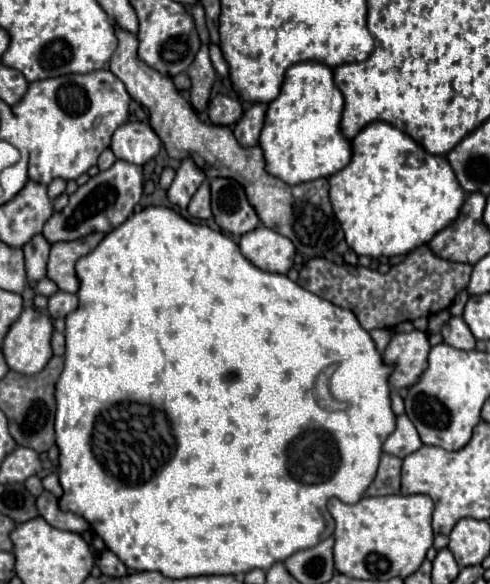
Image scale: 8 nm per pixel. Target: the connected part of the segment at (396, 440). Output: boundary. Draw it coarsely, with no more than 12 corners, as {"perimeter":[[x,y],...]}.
{"perimeter":[[403,414],[383,452],[397,458],[423,446],[415,426]]}

